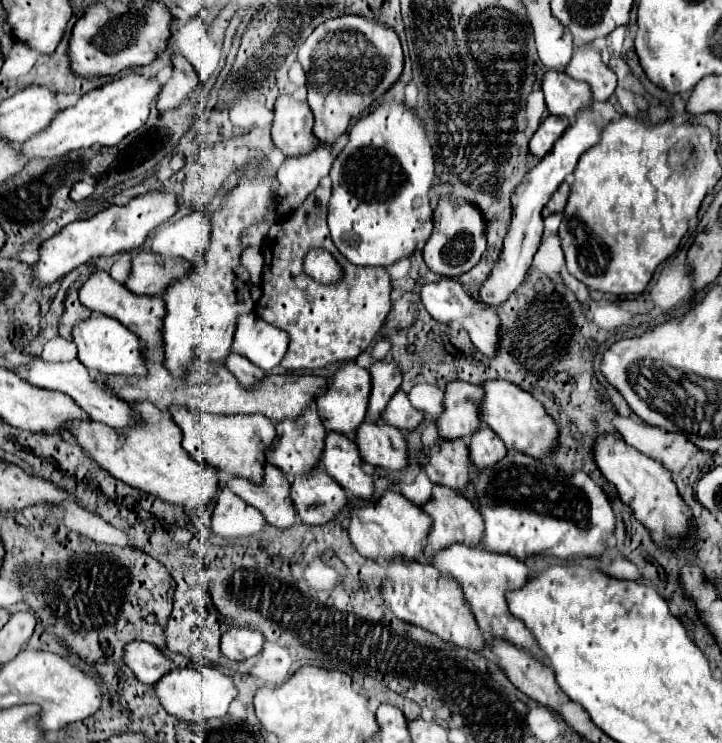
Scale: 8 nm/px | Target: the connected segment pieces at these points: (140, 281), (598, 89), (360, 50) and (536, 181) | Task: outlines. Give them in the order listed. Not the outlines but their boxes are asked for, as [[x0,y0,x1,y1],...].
[[126,250,190,296],[566,44,616,102],[298,14,404,142],[482,108,600,306]]

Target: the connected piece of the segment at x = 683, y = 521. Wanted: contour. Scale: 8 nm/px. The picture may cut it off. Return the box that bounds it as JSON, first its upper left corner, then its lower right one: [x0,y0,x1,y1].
[592,434,692,544]

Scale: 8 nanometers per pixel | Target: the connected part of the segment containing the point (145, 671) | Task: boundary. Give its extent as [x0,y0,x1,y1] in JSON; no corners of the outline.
[124,642,174,686]

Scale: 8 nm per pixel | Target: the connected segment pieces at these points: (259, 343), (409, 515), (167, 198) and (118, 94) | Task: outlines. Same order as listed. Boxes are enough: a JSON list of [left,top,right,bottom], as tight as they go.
[[232,312,288,372],[348,490,430,564],[30,192,178,286],[22,72,164,160]]

